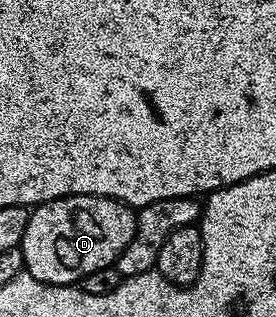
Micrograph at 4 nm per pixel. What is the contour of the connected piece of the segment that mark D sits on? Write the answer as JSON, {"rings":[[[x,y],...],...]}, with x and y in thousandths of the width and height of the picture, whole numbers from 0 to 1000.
{"rings":[[[236,618],[134,647],[109,672],[72,773],[87,855],[163,896],[279,899],[308,871],[333,864],[333,852],[409,836],[449,776],[478,763],[489,678],[489,659],[467,644],[442,644],[388,618]]]}

